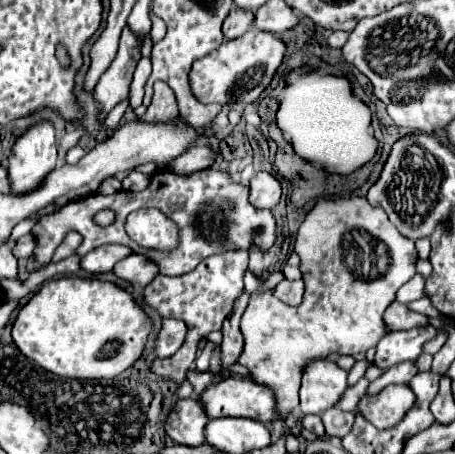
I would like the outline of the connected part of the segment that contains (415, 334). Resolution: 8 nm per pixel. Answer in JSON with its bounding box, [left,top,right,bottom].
[375,326,435,370]

